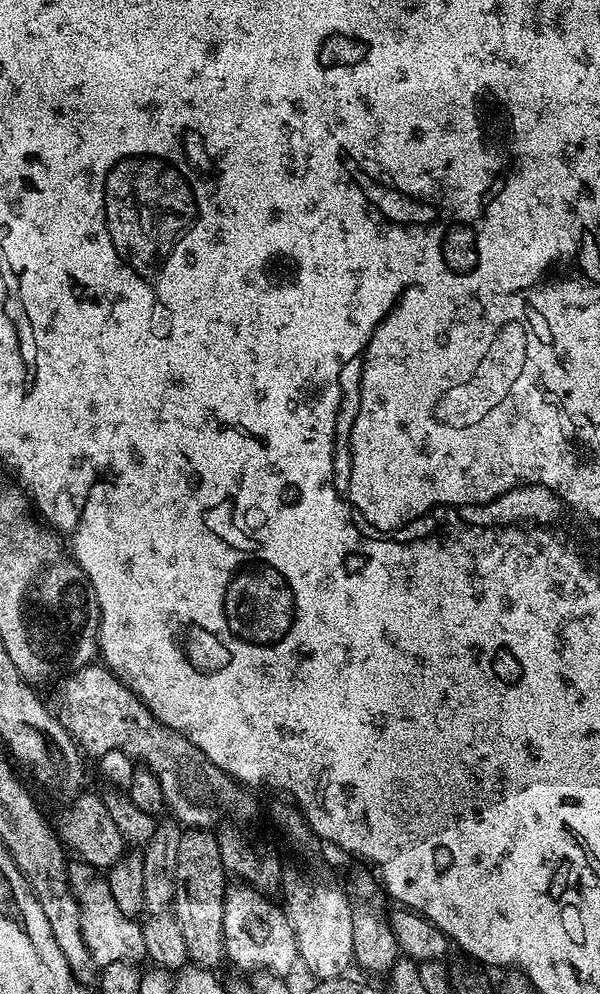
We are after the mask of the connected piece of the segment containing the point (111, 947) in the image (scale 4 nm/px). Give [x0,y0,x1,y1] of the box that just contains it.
[68,862,145,970]

